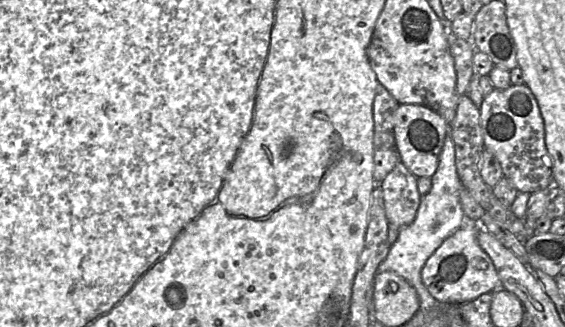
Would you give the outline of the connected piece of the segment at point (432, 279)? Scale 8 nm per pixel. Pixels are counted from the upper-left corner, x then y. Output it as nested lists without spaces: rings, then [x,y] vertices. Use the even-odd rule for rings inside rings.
[[[464,215],[460,228],[441,243],[422,267],[422,282],[438,302],[462,304],[500,289],[500,279],[494,264],[477,242],[476,235],[480,228],[481,225],[476,225],[474,220]]]

